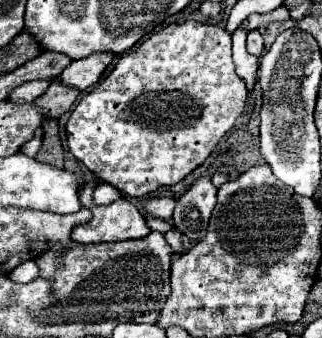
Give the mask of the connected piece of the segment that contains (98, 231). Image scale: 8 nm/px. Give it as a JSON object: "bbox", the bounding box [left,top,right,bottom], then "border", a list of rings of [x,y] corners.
{"bbox":[71,182,149,244],"border":[[[85,182],[85,186],[79,190],[79,200],[81,200],[81,206],[91,210],[91,220],[85,222],[85,224],[79,224],[77,228],[73,228],[71,232],[71,240],[75,242],[81,242],[81,244],[93,244],[93,242],[121,242],[121,240],[137,240],[137,238],[145,238],[149,236],[149,226],[143,218],[143,214],[139,212],[139,208],[127,200],[127,198],[119,198],[117,202],[109,204],[109,206],[95,206],[93,204],[93,188],[95,188],[95,182]]]}

